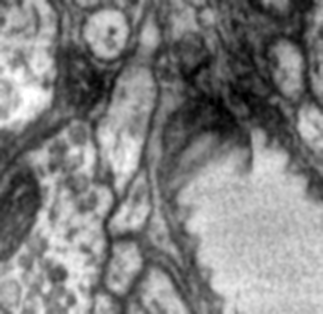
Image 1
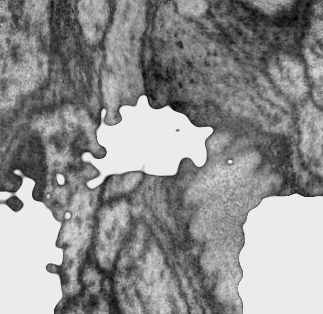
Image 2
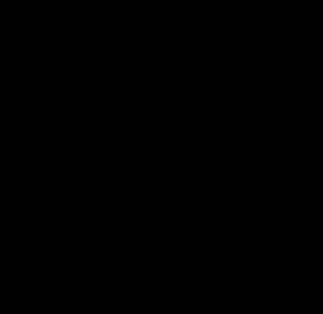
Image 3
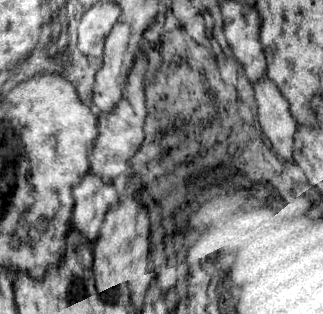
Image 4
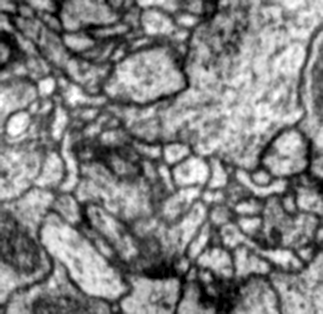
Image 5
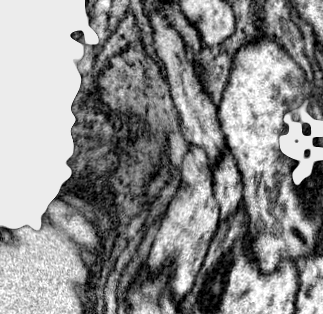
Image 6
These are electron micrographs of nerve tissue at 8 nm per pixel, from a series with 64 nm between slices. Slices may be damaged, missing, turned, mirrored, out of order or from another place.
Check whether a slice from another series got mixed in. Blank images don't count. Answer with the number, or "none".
5

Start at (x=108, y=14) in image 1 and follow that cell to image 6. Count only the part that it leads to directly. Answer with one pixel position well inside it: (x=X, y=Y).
(x=214, y=18)

